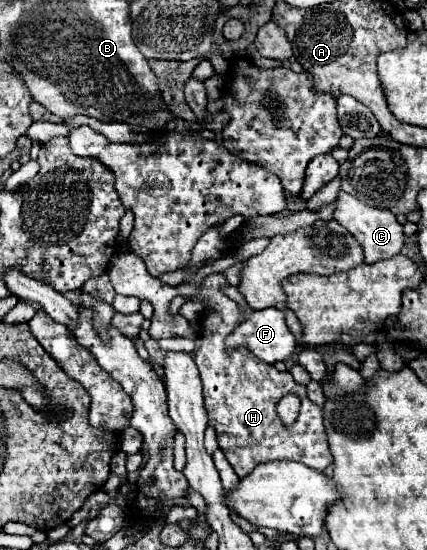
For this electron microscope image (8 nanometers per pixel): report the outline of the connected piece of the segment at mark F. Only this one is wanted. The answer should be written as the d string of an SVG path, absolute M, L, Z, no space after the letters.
M277 308L251 312L251 316L245 318L231 336L227 336L225 350L231 352L231 348L239 348L239 342L267 364L289 358L297 348L297 340L285 324L285 314Z

